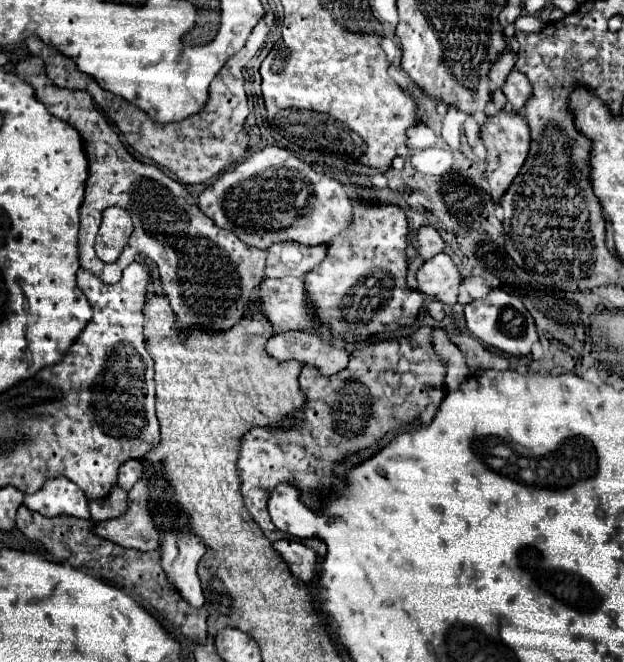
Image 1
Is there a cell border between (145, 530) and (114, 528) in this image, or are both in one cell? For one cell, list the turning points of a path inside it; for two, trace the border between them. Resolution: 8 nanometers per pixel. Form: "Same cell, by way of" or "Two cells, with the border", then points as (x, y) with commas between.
Same cell, by way of (130, 531)

